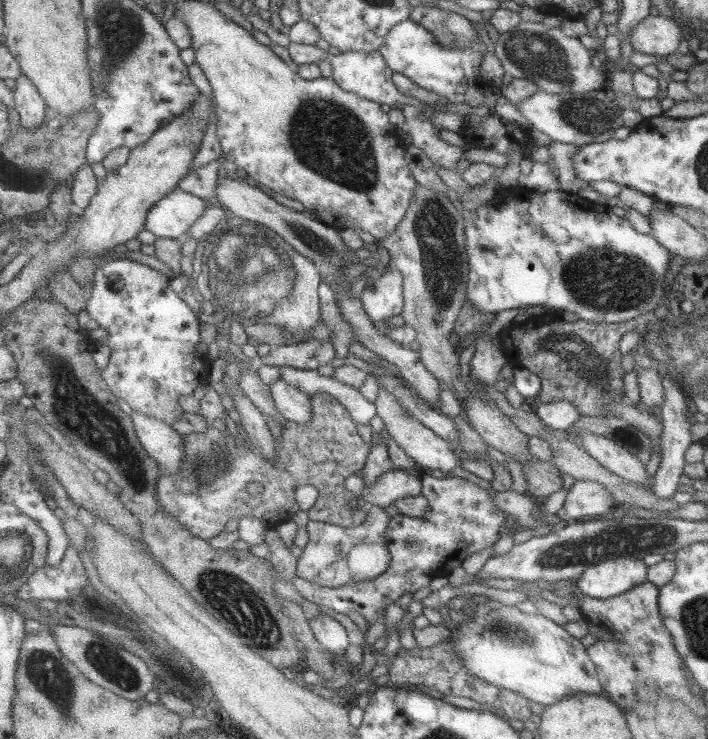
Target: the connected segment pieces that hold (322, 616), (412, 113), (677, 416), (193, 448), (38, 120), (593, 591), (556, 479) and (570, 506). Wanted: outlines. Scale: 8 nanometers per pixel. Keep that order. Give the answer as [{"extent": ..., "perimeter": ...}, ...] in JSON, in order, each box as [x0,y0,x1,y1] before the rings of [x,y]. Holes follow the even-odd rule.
[{"extent":[310,612,352,656],"perimeter":[[[320,612],[317,617],[310,619],[310,625],[317,641],[333,655],[344,656],[345,650],[352,645],[345,625],[325,613]]]},{"extent":[400,104,463,172],"perimeter":[[[404,104],[400,109],[404,116],[404,128],[411,138],[410,144],[420,148],[435,168],[456,172],[463,150],[441,140],[438,129],[416,106]]]},{"extent":[652,375,692,499],"perimeter":[[[663,375],[660,380],[662,389],[664,390],[664,401],[660,407],[659,418],[662,426],[660,434],[660,448],[661,458],[659,466],[655,471],[652,479],[652,491],[658,499],[666,499],[672,496],[674,490],[677,488],[679,482],[679,476],[683,472],[683,455],[687,450],[687,447],[692,443],[691,441],[691,430],[689,430],[689,422],[685,418],[685,392],[681,392],[681,388],[675,386],[673,382],[673,376]]]},{"extent":[158,392,369,541],"perimeter":[[[322,392],[312,396],[314,417],[307,424],[297,424],[288,421],[282,430],[281,438],[277,441],[277,456],[267,460],[266,456],[255,447],[251,440],[241,440],[241,431],[236,440],[231,432],[217,431],[210,427],[205,432],[194,432],[184,436],[185,446],[184,466],[180,474],[165,474],[158,482],[158,503],[166,514],[174,516],[185,524],[195,536],[206,541],[216,537],[225,530],[231,518],[241,520],[246,516],[262,518],[269,526],[276,528],[281,523],[293,520],[299,504],[295,501],[295,488],[312,484],[319,489],[319,500],[311,510],[307,511],[309,520],[336,524],[343,527],[359,526],[367,518],[366,509],[353,511],[351,502],[355,494],[347,490],[345,482],[351,474],[362,472],[366,467],[369,444],[365,444],[363,436],[357,432],[357,426],[346,405],[333,395]],[[249,482],[259,482],[263,491],[257,495],[247,493]]]},{"extent":[14,75,48,130],"perimeter":[[[23,75],[16,79],[14,90],[15,110],[20,115],[20,127],[36,130],[45,120],[48,105],[35,83]]]},{"extent":[577,558,647,600],"perimeter":[[[611,558],[588,566],[577,578],[579,592],[605,600],[646,581],[647,565],[635,558]]]},{"extent":[522,457,561,497],"perimeter":[[[531,457],[526,464],[522,465],[526,476],[527,493],[534,497],[549,496],[557,490],[561,490],[561,477],[558,468],[551,462],[543,462]]]},{"extent":[554,479,616,522],"perimeter":[[[579,479],[568,489],[561,508],[554,515],[566,522],[589,516],[606,517],[616,505],[611,493],[601,483]]]}]

